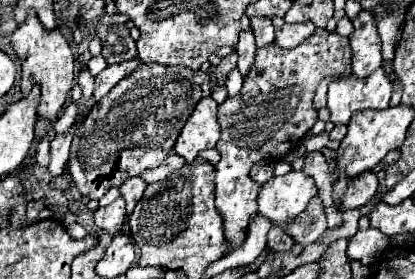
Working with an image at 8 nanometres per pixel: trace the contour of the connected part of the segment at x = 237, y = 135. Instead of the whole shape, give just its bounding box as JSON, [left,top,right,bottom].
[215,30,351,254]

